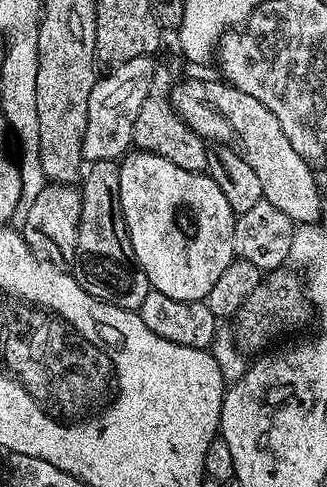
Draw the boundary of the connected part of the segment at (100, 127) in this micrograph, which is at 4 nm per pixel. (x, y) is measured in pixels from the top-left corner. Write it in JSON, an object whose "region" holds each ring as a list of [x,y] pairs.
{"region":[[[152,56],[140,57],[139,59],[127,59],[127,63],[114,65],[106,75],[98,76],[95,87],[91,91],[91,99],[87,103],[87,131],[83,135],[83,158],[86,162],[94,161],[117,161],[124,158],[130,152],[133,136],[131,130],[135,128],[135,119],[139,116],[139,107],[149,94],[149,88],[153,82],[155,61]]]}

